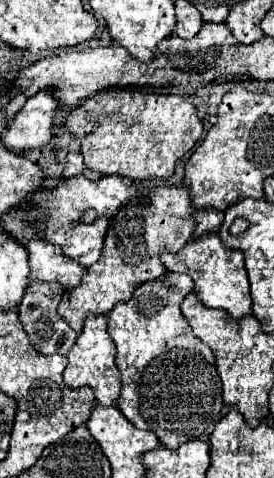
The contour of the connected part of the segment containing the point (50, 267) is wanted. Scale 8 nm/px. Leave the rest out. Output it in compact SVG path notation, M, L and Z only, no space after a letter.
M36 237L26 243L26 249L30 251L30 281L60 283L66 289L80 285L86 267L64 257L60 247Z

